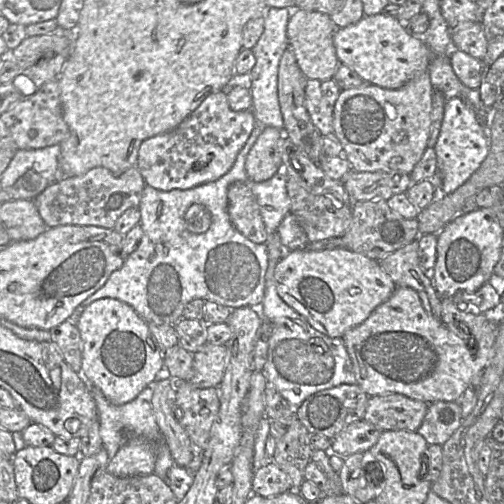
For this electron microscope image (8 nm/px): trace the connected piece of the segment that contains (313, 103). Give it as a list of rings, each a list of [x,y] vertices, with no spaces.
[[[307,79],[305,107],[322,136],[334,135],[334,106],[341,90],[334,79]]]

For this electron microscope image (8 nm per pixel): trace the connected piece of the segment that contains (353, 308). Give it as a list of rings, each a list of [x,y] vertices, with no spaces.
[[[342,247],[323,251],[304,248],[287,251],[278,262],[274,277],[277,292],[283,301],[304,316],[314,329],[333,338],[343,337],[349,329],[364,322],[398,287],[379,261]]]

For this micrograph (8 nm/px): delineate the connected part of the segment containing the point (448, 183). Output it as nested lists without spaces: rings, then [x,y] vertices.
[[[461,98],[446,101],[439,137],[435,144],[437,154],[436,197],[454,192],[474,174],[489,153],[488,131],[476,111]]]

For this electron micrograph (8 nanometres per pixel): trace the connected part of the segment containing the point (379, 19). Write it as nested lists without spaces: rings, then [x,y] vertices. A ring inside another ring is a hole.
[[[385,13],[363,16],[360,21],[337,28],[334,46],[340,63],[353,69],[365,83],[386,89],[398,89],[429,68],[432,55],[423,38],[409,34],[405,24]]]

